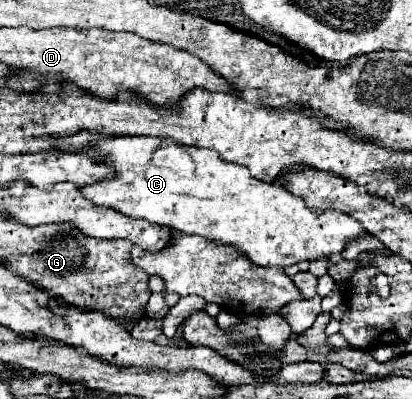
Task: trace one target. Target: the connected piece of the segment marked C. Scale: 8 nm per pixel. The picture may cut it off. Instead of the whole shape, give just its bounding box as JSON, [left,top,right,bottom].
[55,131,365,267]

